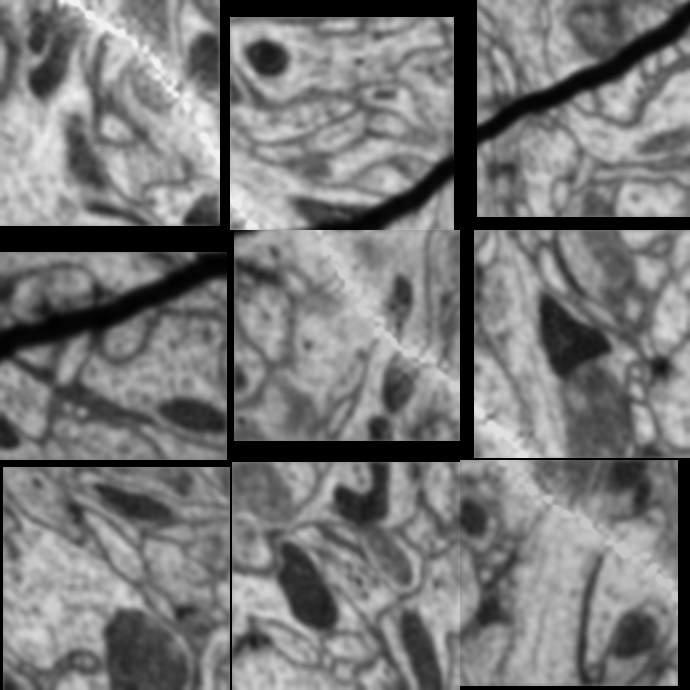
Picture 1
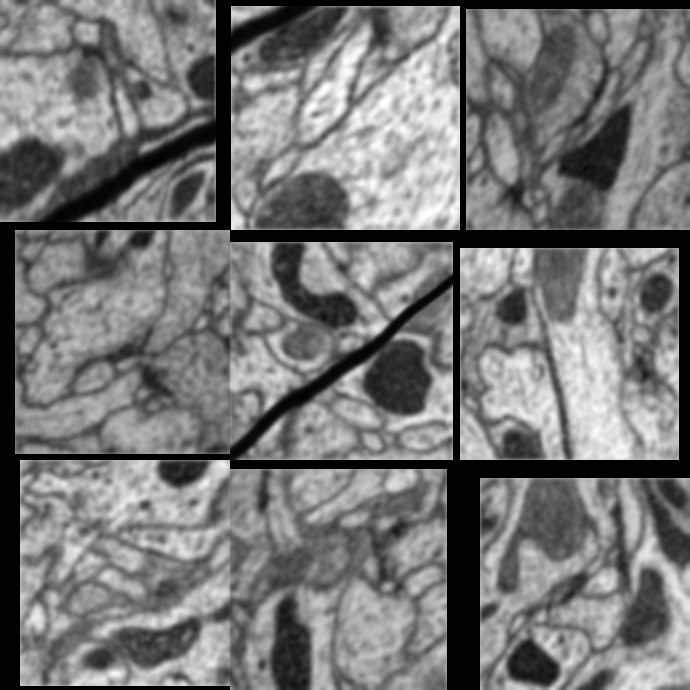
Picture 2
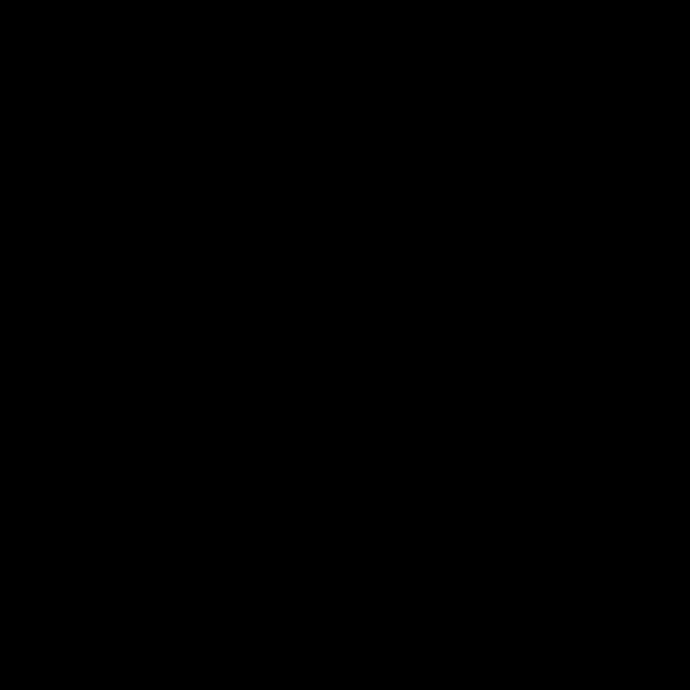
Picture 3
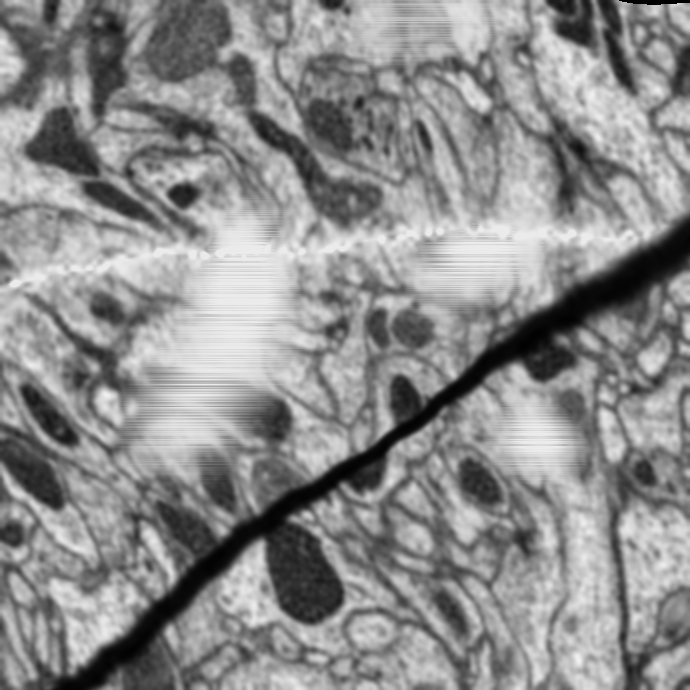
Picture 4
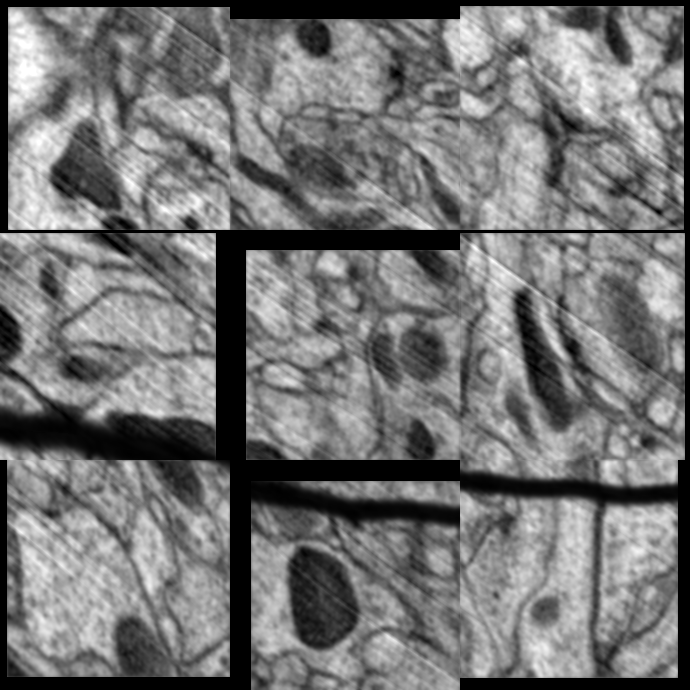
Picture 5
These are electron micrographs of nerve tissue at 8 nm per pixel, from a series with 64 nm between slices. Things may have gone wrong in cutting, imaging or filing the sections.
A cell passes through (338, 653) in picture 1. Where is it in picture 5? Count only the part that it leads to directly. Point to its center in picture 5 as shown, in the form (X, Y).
(383, 652)

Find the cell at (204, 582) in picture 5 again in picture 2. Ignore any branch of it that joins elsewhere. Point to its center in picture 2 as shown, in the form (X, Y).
(259, 132)

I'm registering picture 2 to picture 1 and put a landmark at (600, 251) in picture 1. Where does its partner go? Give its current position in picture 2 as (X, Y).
(560, 73)

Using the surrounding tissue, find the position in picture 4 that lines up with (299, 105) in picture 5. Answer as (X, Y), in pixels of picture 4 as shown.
(319, 57)

